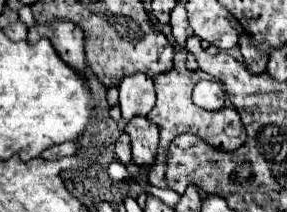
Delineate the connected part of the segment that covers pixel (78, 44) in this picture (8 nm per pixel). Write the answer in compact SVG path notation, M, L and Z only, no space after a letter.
M52 20L48 24L34 24L28 28L28 42L38 42L42 36L50 38L56 52L70 64L74 70L84 74L84 32L68 20Z

